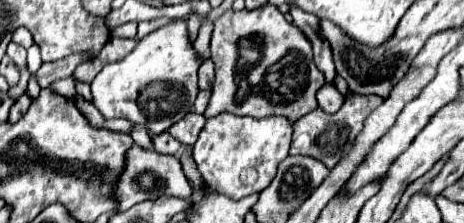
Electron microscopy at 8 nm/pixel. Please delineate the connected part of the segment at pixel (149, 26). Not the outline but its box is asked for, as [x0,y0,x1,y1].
[137,17,175,40]

